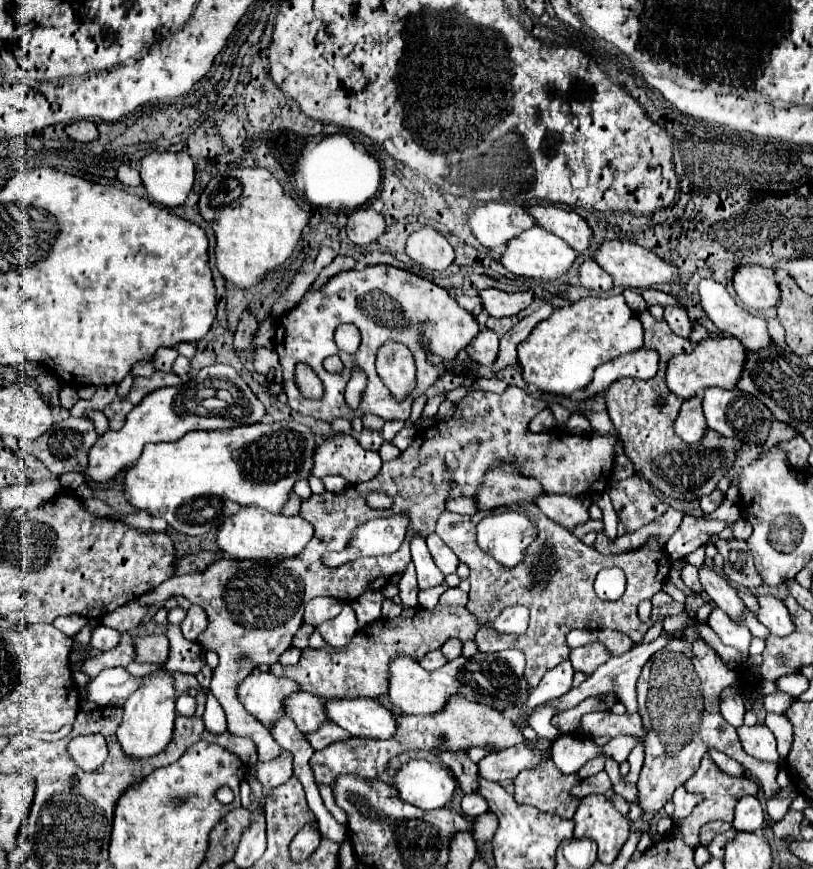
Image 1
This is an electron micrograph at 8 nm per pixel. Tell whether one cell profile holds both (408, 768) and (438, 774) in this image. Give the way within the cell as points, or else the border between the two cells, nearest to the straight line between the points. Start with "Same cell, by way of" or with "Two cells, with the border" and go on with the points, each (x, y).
Same cell, by way of (423, 771)

